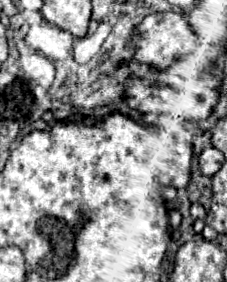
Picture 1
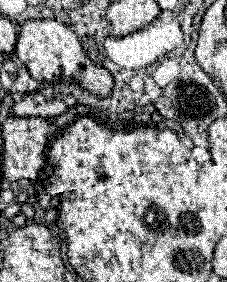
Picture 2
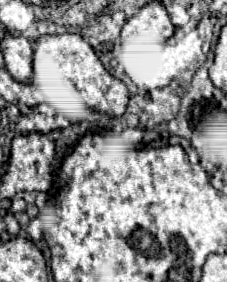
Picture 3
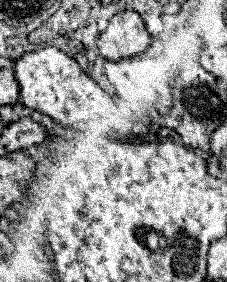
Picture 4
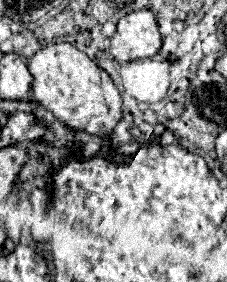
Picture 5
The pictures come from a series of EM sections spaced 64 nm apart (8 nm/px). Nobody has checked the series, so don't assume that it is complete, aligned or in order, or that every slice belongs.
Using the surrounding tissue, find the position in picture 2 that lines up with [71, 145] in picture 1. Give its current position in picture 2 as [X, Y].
[134, 146]

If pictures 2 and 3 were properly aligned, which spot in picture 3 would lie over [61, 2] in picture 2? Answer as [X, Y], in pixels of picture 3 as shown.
[75, 15]

